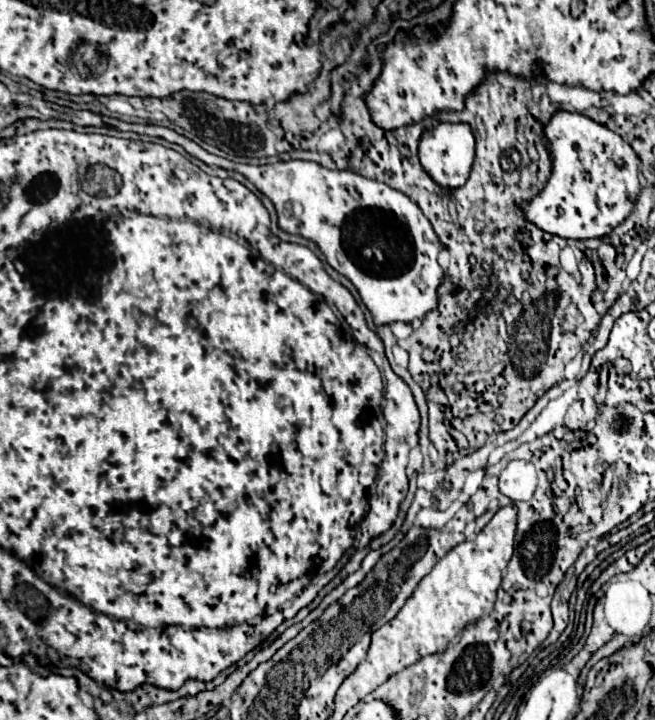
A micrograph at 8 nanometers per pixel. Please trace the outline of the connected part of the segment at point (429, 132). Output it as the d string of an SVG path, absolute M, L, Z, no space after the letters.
M439 123L425 129L419 139L419 161L425 173L443 189L455 191L463 187L471 175L475 161L475 135L469 123Z

